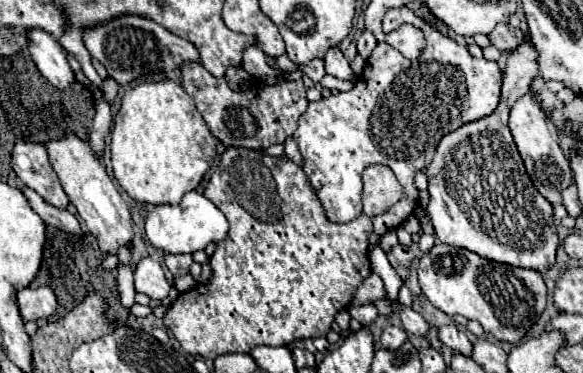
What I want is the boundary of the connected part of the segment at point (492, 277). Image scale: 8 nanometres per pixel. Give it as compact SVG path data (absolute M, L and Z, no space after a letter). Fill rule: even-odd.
M435 244L423 254L419 260L419 286L427 300L447 316L461 314L467 320L477 320L485 332L511 344L519 342L537 322L547 300L547 286L537 270L499 264L447 244Z

